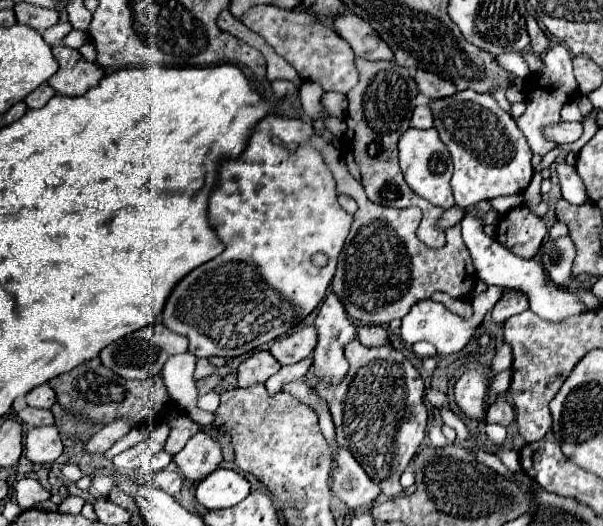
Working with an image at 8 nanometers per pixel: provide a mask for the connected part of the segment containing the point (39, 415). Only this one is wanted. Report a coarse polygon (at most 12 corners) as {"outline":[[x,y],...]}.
{"outline":[[25,408],[19,420],[27,426],[53,426],[51,410]]}

